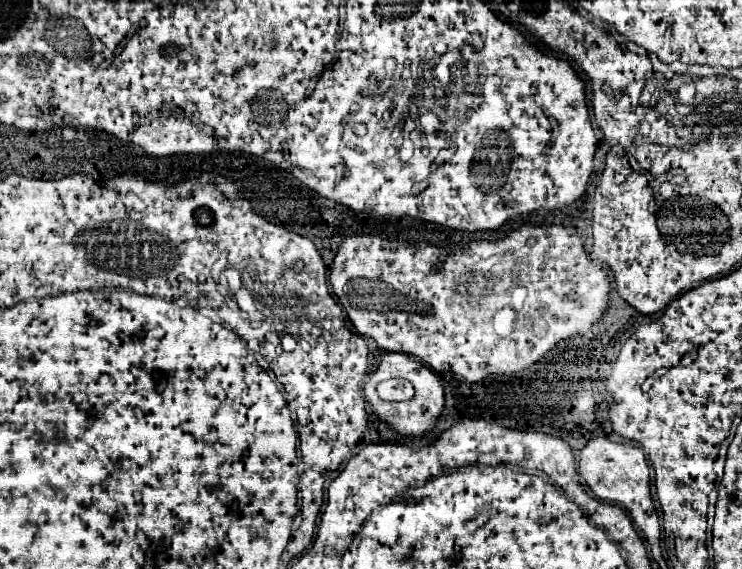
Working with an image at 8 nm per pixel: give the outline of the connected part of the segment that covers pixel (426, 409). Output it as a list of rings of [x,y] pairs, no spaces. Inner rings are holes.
[[[386,353],[382,357],[382,363],[378,365],[376,373],[368,377],[366,385],[364,385],[364,395],[370,401],[374,413],[384,419],[386,423],[390,423],[390,427],[402,435],[422,435],[432,431],[436,417],[442,413],[444,407],[444,391],[442,391],[442,381],[440,377],[426,365],[422,365],[420,361],[414,361],[414,357],[406,355],[406,353]],[[392,377],[404,377],[414,385],[414,397],[408,401],[400,401],[400,403],[386,403],[380,401],[376,395],[376,385],[380,381],[392,379]]]

